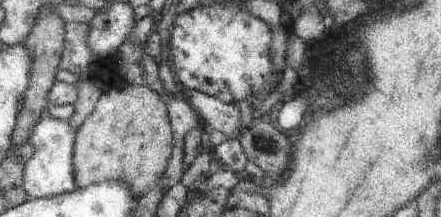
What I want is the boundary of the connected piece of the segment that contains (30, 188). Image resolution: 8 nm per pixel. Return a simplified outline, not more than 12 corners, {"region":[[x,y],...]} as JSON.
{"region":[[45,116],[33,126],[23,167],[29,199],[77,190],[76,132]]}

